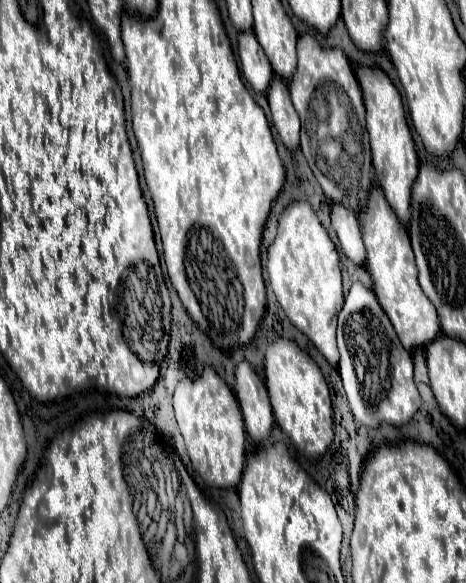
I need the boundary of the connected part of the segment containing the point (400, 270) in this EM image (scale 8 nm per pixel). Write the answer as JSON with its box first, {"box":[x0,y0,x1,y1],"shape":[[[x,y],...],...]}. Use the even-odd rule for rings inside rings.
{"box":[359,184,441,350],"shape":[[[379,184],[371,188],[359,224],[367,250],[367,270],[373,278],[373,292],[381,308],[389,316],[401,344],[407,350],[427,346],[427,342],[431,342],[441,332],[439,318],[435,306],[431,304],[431,300],[427,300],[427,296],[419,288],[415,256],[411,252],[411,240],[407,236],[407,228],[399,224],[399,218],[395,218],[395,212],[391,212],[391,206],[387,204]]]}

